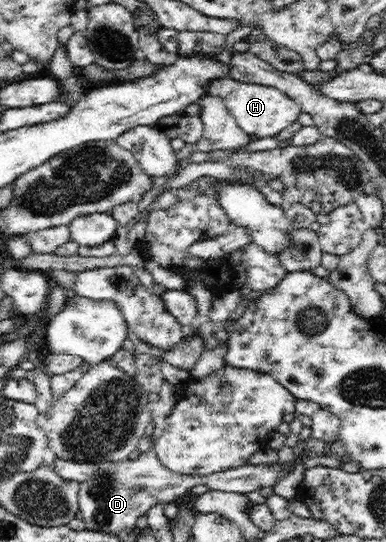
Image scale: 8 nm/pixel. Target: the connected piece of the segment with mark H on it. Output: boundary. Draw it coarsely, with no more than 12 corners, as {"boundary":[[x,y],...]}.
{"boundary":[[230,76],[210,81],[242,130],[278,135],[300,104],[283,91]]}

